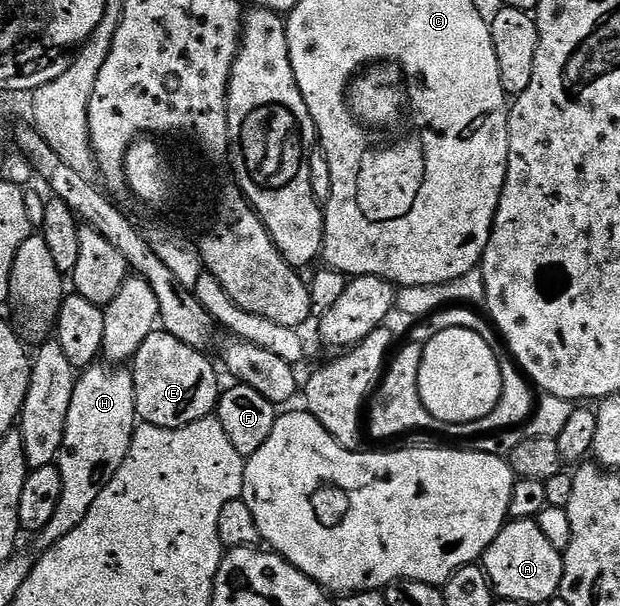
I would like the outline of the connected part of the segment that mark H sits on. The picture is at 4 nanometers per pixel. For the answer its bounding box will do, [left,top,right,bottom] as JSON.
[35,363,138,550]

